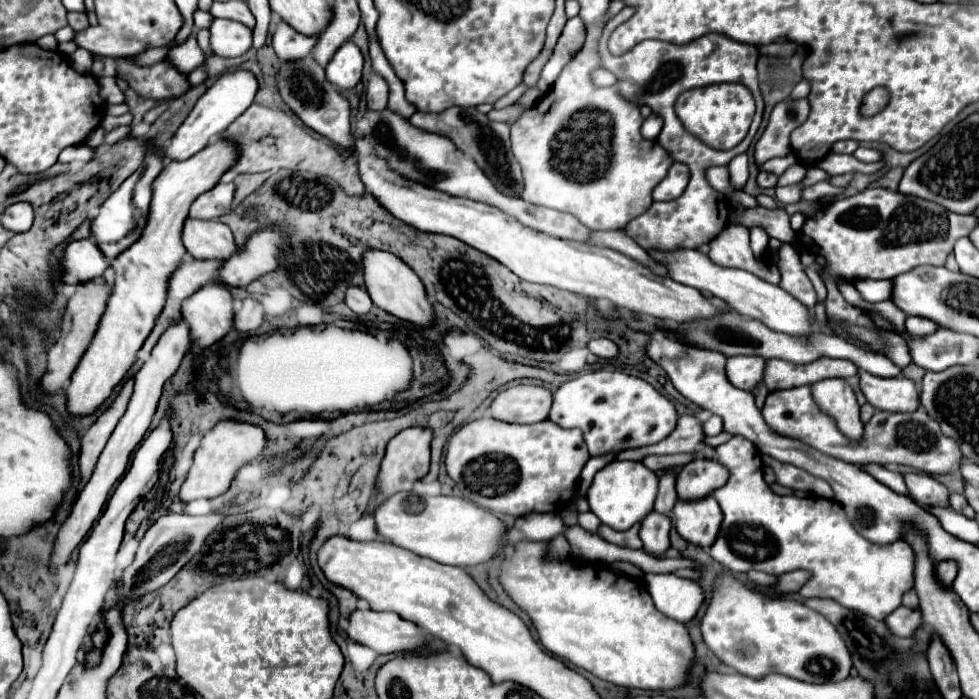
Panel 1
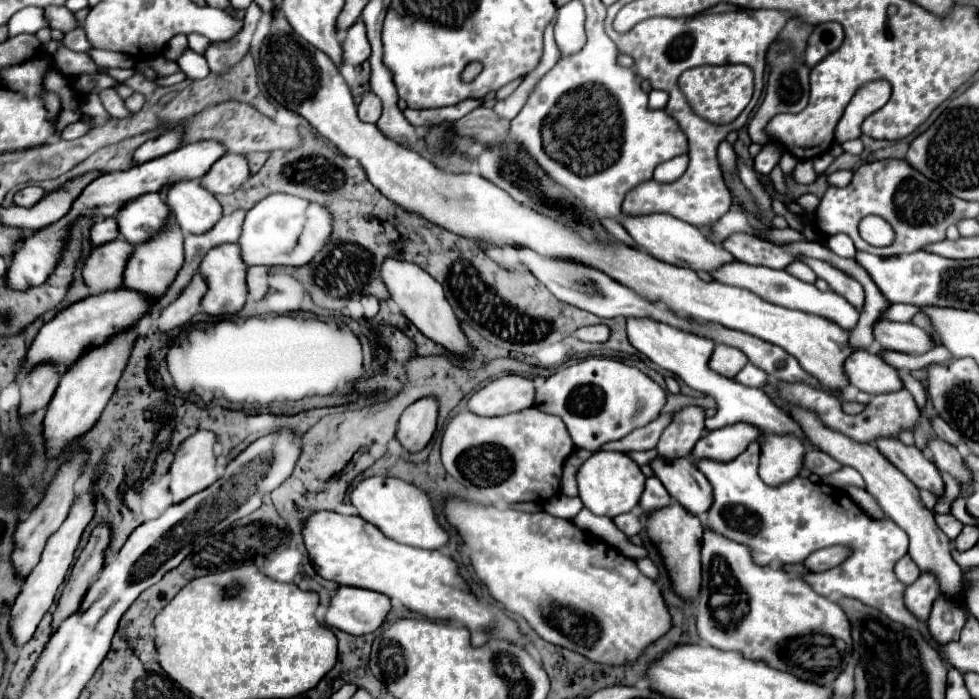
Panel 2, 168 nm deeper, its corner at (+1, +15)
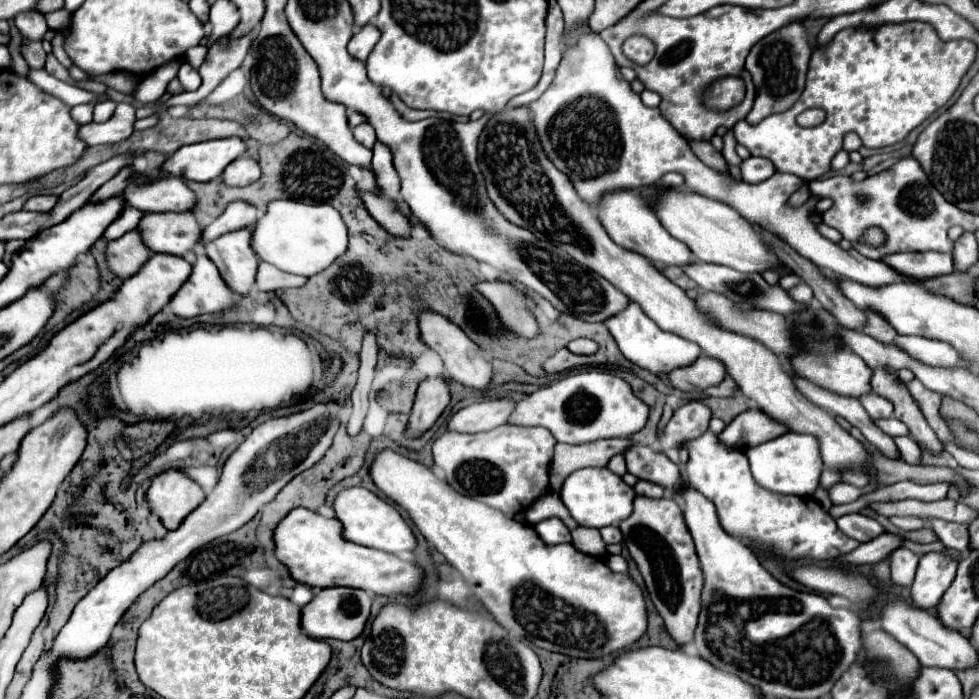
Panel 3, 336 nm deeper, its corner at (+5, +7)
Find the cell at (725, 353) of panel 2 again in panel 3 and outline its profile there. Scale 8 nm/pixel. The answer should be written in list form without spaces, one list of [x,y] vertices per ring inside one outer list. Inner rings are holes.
[[[698,356],[690,366],[674,368],[668,372],[668,384],[682,392],[702,392],[708,386],[720,384],[726,376],[726,368],[718,364],[718,360],[710,360],[708,356]]]

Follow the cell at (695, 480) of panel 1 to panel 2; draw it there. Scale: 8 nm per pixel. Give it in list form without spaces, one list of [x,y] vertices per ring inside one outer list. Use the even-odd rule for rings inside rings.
[[[732,424],[730,428],[712,430],[706,436],[702,436],[694,450],[692,450],[692,462],[696,460],[716,460],[716,462],[730,462],[734,456],[738,456],[750,440],[756,440],[760,432],[750,424]]]

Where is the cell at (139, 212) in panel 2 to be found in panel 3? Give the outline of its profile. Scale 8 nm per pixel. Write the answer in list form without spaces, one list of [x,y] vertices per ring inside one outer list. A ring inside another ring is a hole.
[[[192,210],[146,214],[138,226],[152,252],[188,256],[200,244],[200,222]]]

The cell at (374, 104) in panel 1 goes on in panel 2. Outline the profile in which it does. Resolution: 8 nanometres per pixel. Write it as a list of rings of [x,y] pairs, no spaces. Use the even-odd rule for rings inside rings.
[[[372,90],[364,92],[362,102],[358,106],[360,120],[364,120],[364,122],[378,122],[380,114],[382,114],[382,100]]]

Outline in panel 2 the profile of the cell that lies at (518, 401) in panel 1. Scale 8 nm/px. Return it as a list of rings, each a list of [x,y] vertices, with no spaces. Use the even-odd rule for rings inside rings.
[[[506,374],[480,388],[470,400],[468,410],[480,416],[502,416],[530,408],[534,404],[534,382],[518,374]]]

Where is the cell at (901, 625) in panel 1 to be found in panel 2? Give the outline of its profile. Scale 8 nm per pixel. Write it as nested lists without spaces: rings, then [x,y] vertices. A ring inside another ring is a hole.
[[[922,574],[914,584],[910,584],[904,592],[904,606],[906,610],[910,610],[910,614],[918,616],[920,622],[928,620],[932,602],[938,596],[938,584],[936,578],[930,574]]]

